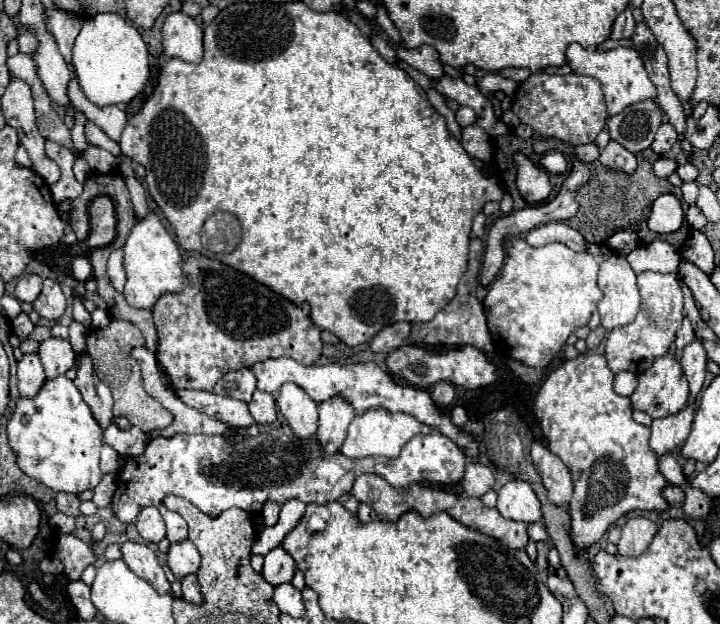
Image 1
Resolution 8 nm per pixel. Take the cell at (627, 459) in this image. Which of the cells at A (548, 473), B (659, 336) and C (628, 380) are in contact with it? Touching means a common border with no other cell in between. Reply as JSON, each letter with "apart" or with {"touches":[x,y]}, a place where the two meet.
{"A":{"touches":[565,466]},"B":{"touches":[607,363]},"C":{"touches":[615,391]}}

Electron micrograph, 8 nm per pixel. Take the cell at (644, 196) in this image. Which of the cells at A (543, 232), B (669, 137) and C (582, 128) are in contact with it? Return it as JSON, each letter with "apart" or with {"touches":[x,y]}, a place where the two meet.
{"A":{"touches":[578,231]},"B":{"touches":[655,152]},"C":"apart"}

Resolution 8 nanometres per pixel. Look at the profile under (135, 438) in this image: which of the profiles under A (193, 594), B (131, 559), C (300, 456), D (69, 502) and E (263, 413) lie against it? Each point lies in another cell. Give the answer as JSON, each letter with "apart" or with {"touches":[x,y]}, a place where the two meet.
{"A":"apart","B":"apart","C":{"touches":[138,454]},"D":"apart","E":"apart"}

